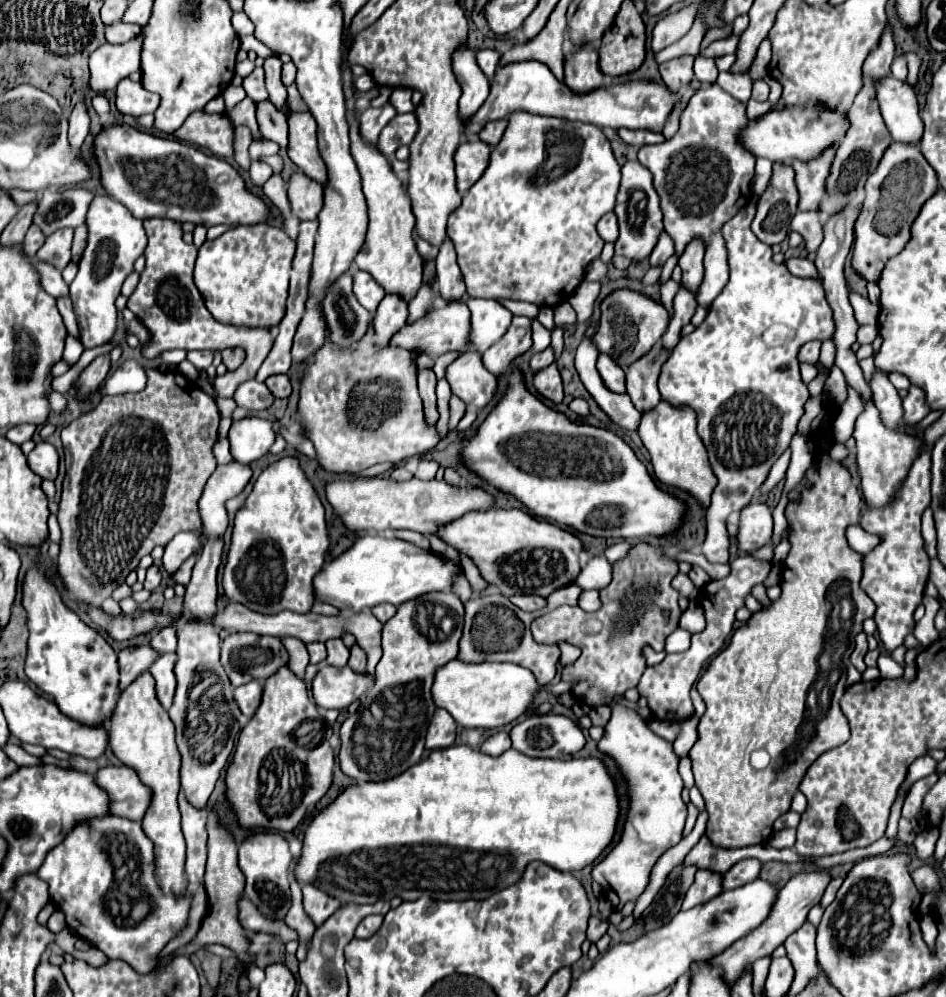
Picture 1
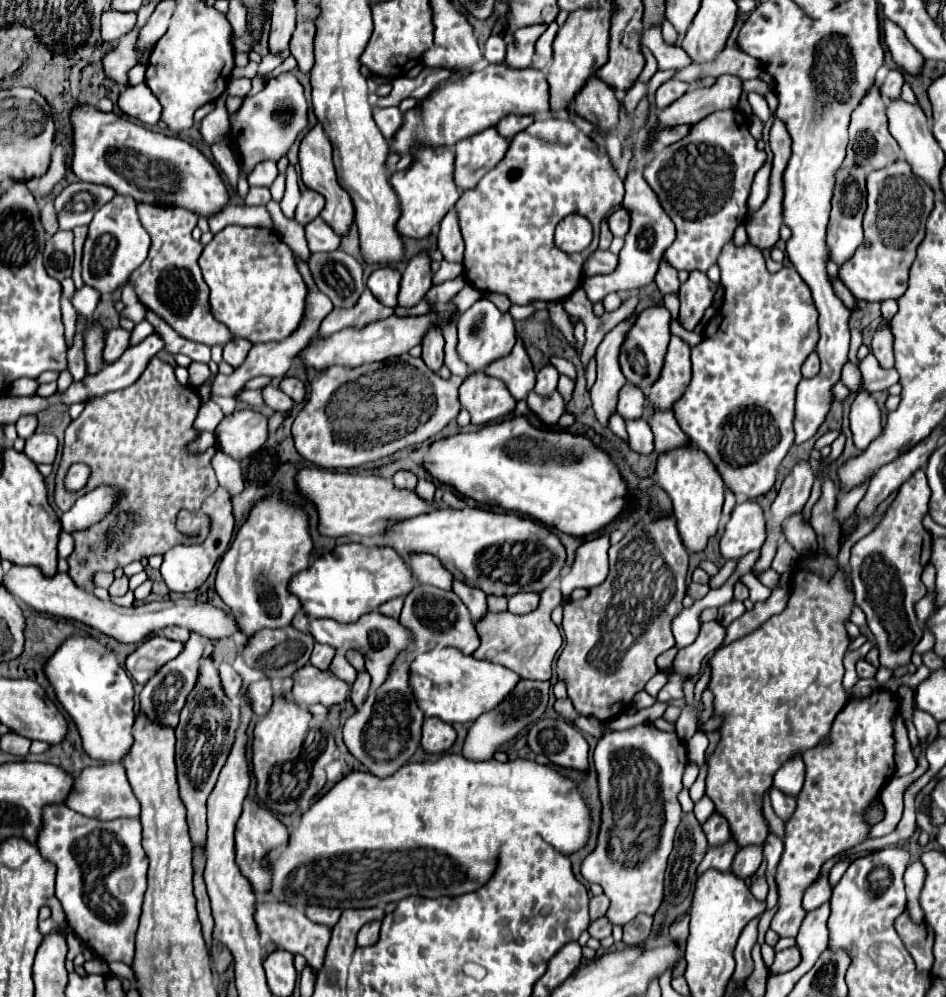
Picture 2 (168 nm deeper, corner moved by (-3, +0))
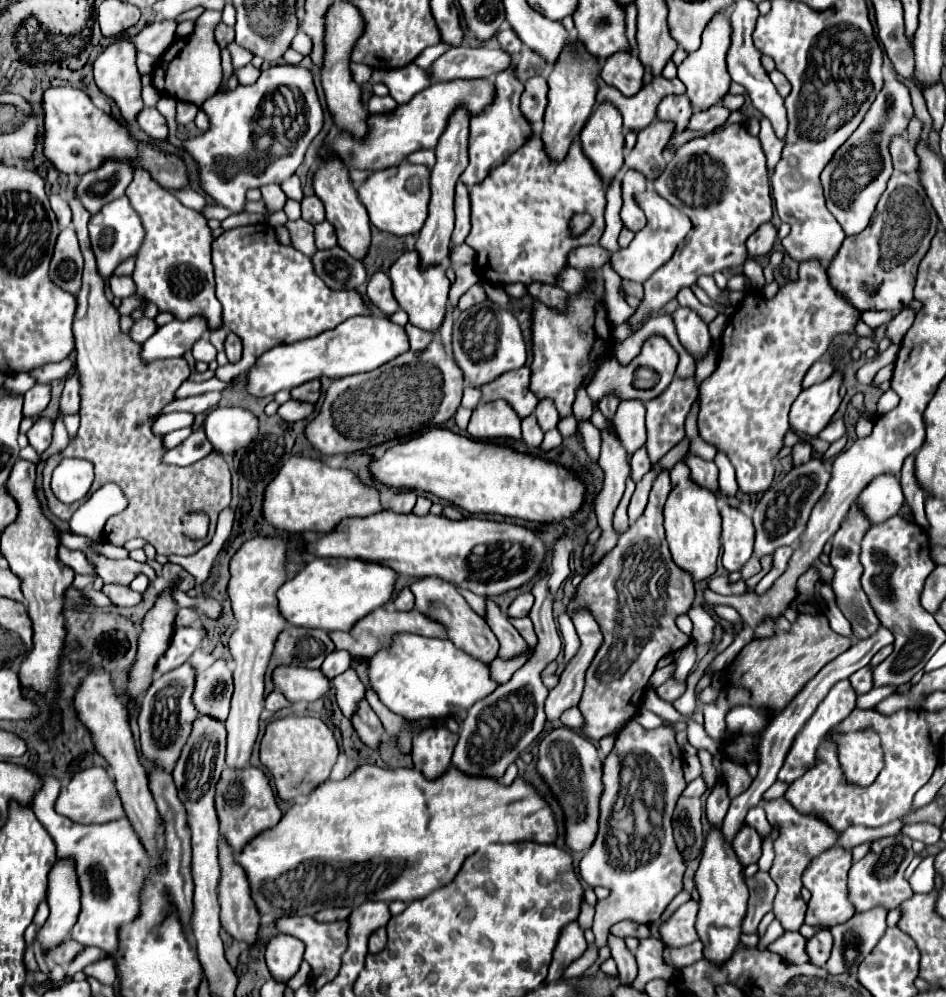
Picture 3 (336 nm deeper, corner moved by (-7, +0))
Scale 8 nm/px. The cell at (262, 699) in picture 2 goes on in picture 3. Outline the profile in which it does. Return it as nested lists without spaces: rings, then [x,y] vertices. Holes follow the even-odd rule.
[[[272,691],[268,697],[266,697],[266,705],[264,705],[270,713],[274,711],[280,711],[280,709],[286,709],[290,707],[290,701],[280,693],[280,691]]]

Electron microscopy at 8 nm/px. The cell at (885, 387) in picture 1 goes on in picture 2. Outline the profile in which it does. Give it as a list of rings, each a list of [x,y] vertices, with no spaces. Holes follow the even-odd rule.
[[[886,327],[884,331],[876,331],[872,339],[872,353],[878,359],[882,369],[894,367],[894,355],[892,355],[892,333]]]

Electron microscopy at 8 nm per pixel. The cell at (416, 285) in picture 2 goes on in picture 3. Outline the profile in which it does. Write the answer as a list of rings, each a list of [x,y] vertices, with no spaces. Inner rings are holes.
[[[456,107],[448,119],[448,125],[444,133],[440,135],[440,143],[436,145],[436,165],[432,167],[430,173],[430,205],[428,205],[428,219],[424,227],[418,233],[416,249],[422,257],[424,265],[440,263],[448,255],[450,247],[450,235],[454,231],[454,185],[464,173],[468,165],[468,135],[470,135],[470,111],[466,107]]]

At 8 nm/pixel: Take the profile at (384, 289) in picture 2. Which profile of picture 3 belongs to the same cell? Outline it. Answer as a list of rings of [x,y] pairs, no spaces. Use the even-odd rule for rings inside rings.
[[[406,251],[402,253],[396,263],[390,267],[388,277],[392,279],[392,291],[396,295],[398,305],[408,313],[410,323],[426,329],[426,331],[438,331],[438,327],[444,321],[446,315],[446,303],[448,303],[448,291],[450,281],[446,277],[446,271],[442,265],[426,265],[422,267],[418,251]]]

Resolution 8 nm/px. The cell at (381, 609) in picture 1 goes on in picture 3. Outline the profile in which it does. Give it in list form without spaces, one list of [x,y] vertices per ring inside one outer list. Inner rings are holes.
[[[408,587],[398,593],[398,597],[394,599],[394,607],[398,611],[410,611],[410,609],[414,609],[414,595],[412,595],[412,591]]]

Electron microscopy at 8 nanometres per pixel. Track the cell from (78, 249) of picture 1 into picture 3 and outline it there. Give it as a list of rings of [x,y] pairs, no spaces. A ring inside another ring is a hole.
[[[72,175],[68,181],[66,197],[72,209],[72,223],[76,227],[82,255],[84,255],[84,277],[82,289],[78,293],[78,309],[74,323],[76,337],[76,373],[80,381],[80,429],[78,435],[68,443],[66,451],[62,451],[48,459],[43,470],[43,490],[48,499],[48,509],[56,513],[56,509],[76,509],[74,505],[60,503],[51,489],[53,470],[64,457],[86,459],[94,465],[94,483],[92,491],[102,487],[104,483],[116,483],[124,491],[128,499],[126,511],[120,515],[112,515],[106,521],[104,537],[114,545],[122,545],[130,539],[144,539],[154,545],[160,555],[194,555],[198,549],[210,543],[216,519],[224,507],[228,507],[232,499],[230,485],[230,469],[226,461],[213,450],[205,458],[188,465],[164,465],[160,459],[164,455],[162,437],[152,433],[152,423],[160,409],[174,401],[174,391],[188,379],[190,369],[184,357],[178,359],[156,359],[152,363],[144,363],[140,353],[142,345],[134,343],[128,335],[120,333],[118,321],[120,315],[116,307],[106,299],[104,287],[106,281],[98,273],[96,257],[90,247],[88,237],[88,219],[90,213],[76,197],[76,177]],[[202,511],[208,515],[208,535],[204,539],[190,539],[182,531],[182,517],[188,513]]]

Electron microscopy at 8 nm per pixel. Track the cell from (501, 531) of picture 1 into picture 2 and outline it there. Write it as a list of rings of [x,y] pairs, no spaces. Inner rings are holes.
[[[444,507],[408,519],[408,523],[400,523],[400,527],[384,539],[384,545],[394,547],[402,557],[410,551],[436,555],[454,577],[460,577],[462,573],[464,583],[478,587],[488,595],[510,597],[526,591],[542,593],[560,579],[562,569],[566,567],[566,549],[562,541],[544,525],[516,513],[492,513],[480,507]]]

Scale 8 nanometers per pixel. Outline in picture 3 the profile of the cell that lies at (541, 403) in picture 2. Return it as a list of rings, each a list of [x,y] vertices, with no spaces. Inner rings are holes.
[[[530,415],[528,419],[522,421],[522,439],[524,439],[524,445],[526,445],[530,451],[538,449],[538,445],[542,443],[542,437],[544,437],[544,433],[540,431],[540,427],[536,427],[534,415]]]

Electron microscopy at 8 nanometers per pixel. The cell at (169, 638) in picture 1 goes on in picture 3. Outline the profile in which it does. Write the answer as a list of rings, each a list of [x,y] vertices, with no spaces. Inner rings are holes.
[[[180,609],[176,615],[176,627],[190,627],[200,623],[200,611],[198,609]]]

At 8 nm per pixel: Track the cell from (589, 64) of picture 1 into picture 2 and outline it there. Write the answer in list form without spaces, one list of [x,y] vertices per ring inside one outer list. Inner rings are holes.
[[[590,77],[584,87],[574,97],[576,113],[590,121],[602,131],[614,131],[618,123],[620,103],[614,95],[614,89],[606,85],[600,77]]]

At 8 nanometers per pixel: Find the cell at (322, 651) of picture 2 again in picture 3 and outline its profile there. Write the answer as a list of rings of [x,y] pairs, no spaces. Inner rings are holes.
[[[334,651],[332,655],[328,655],[328,659],[324,659],[320,671],[324,673],[326,679],[334,679],[344,671],[348,671],[350,665],[352,665],[352,655],[348,651]]]

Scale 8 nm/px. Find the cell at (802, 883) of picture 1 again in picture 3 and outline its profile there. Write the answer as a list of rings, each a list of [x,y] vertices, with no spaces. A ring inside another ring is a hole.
[[[798,931],[796,933],[784,933],[780,939],[776,939],[772,945],[768,945],[770,951],[784,955],[784,959],[792,961],[792,963],[808,963],[808,955],[806,955],[806,937],[802,937]]]

